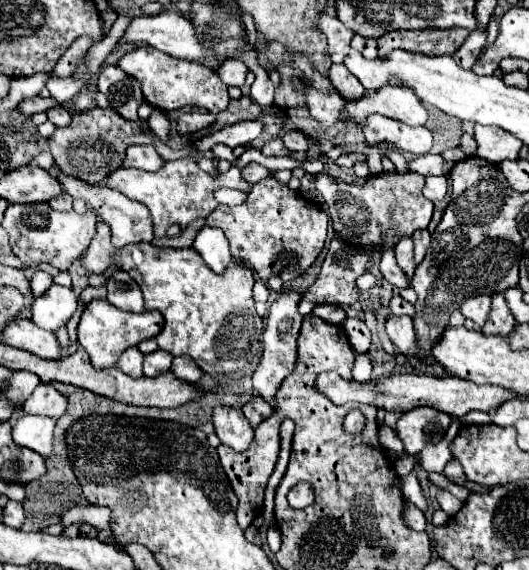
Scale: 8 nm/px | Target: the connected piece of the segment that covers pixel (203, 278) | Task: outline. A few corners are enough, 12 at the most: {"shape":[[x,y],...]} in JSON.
{"shape":[[111,228],[79,262],[117,264],[163,330],[143,354],[191,356],[207,374],[257,356],[249,266],[215,274],[193,248],[125,246]]}

